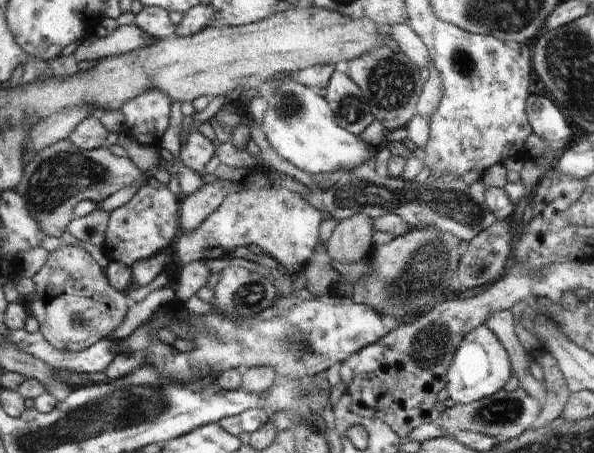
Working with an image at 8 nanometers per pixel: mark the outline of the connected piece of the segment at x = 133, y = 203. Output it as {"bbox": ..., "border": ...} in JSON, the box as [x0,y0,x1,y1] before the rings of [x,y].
{"bbox":[101,176,179,268],"border":[[[152,176],[148,177],[130,201],[117,207],[110,216],[107,238],[101,249],[110,261],[119,261],[129,268],[167,249],[173,243],[175,233],[179,229],[179,203],[175,195],[169,191],[167,185],[159,183]]]}

